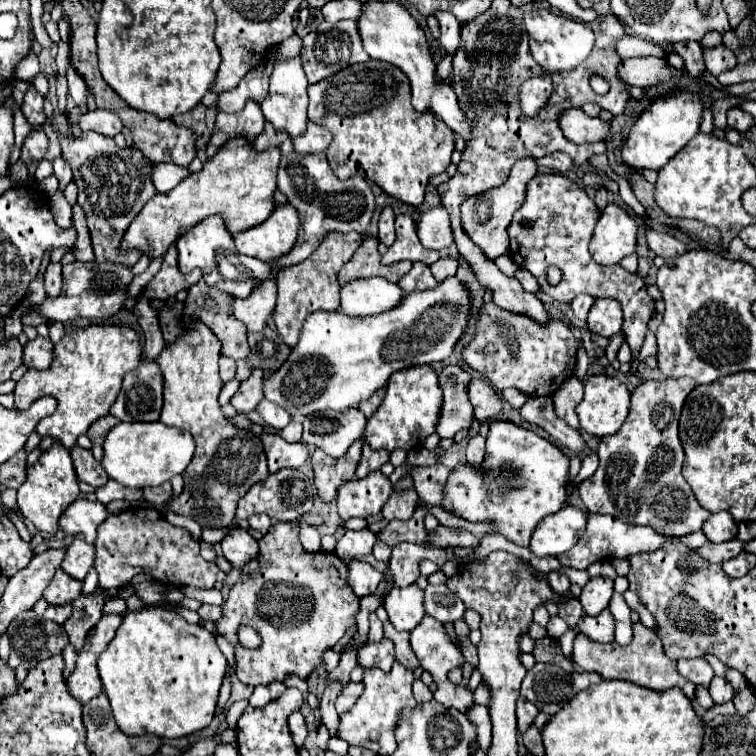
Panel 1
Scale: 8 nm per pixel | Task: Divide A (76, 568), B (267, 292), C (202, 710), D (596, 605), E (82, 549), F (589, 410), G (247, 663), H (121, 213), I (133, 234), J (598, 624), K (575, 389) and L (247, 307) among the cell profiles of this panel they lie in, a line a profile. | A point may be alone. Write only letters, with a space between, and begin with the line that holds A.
A E
B L
C
D
F
G
H
I
J
K

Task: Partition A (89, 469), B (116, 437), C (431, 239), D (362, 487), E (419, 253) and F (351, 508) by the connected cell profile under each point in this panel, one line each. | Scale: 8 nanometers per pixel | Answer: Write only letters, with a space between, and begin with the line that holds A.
A
B
C
D F
E

